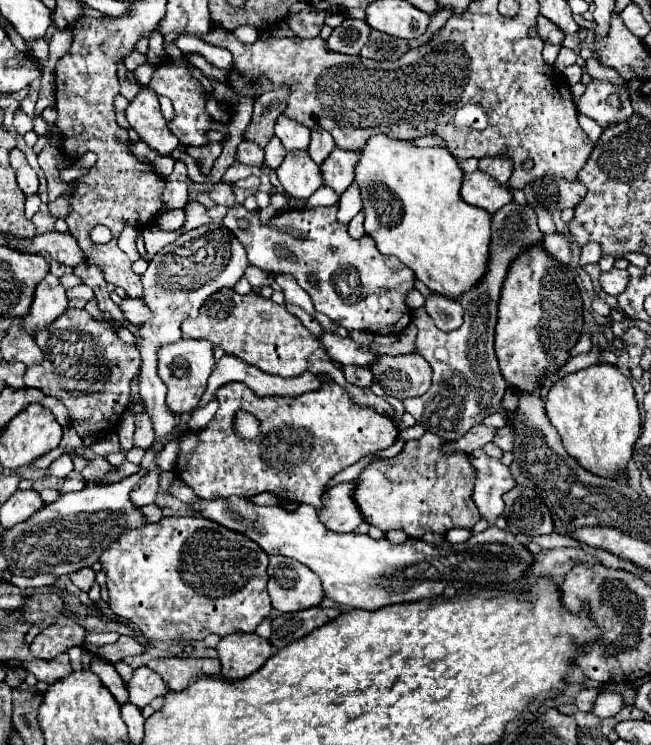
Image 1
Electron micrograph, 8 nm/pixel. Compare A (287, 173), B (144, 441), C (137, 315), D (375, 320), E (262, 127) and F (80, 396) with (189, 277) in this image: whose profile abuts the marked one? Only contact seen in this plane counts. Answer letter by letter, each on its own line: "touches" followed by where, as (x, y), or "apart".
A: apart
B: touches (151, 423)
C: touches (149, 311)
D: touches (239, 241)
E: apart
F: touches (140, 358)

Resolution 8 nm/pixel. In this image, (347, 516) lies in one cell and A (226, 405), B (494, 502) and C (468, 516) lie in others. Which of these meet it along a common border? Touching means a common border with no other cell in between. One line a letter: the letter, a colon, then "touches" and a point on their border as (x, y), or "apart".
A: touches (321, 500)
B: touches (330, 528)
C: touches (356, 501)

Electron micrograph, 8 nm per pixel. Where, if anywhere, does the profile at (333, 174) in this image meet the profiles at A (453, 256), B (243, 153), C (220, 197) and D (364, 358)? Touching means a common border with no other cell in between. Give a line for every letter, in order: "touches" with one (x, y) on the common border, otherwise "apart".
A: touches (355, 167)
B: apart
C: apart
D: apart

